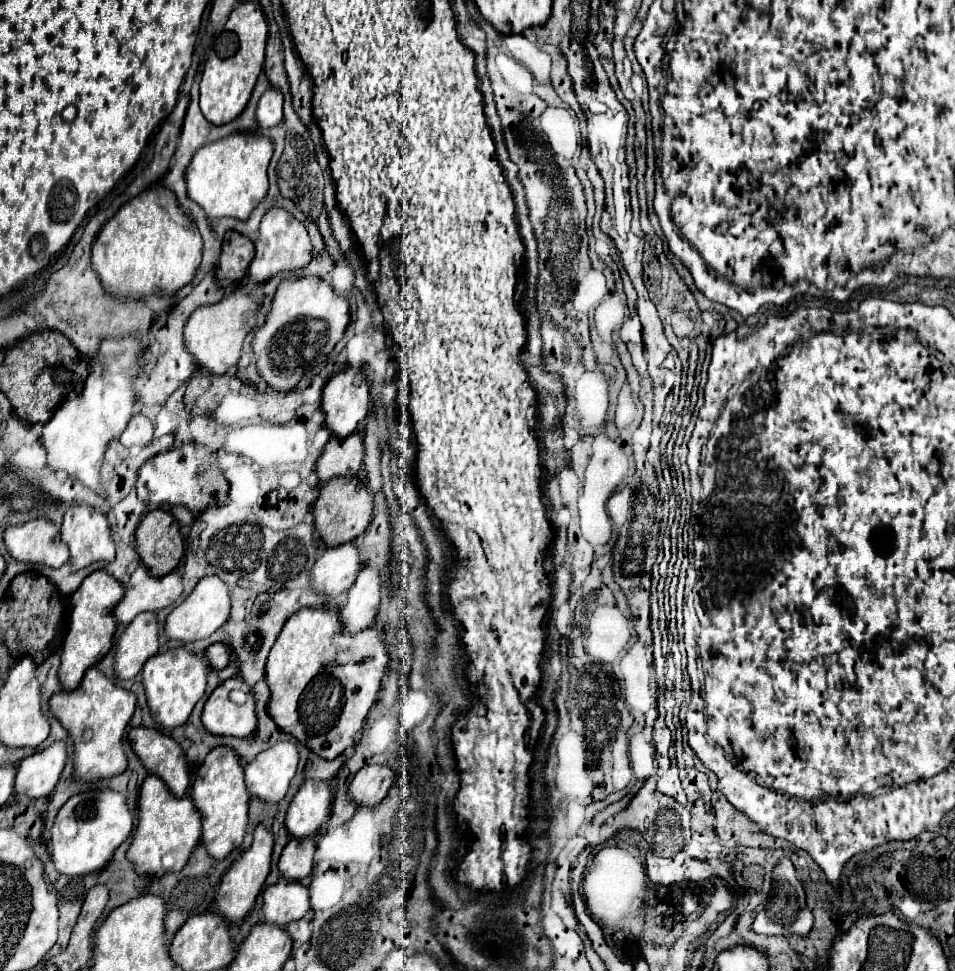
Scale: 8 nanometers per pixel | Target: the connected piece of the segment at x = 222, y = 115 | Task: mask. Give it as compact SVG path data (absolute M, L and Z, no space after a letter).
M240 3L228 17L222 33L214 43L214 51L210 53L202 81L200 81L200 109L204 117L214 125L224 125L236 119L256 85L258 75L262 73L264 63L264 49L266 49L268 25L258 3Z

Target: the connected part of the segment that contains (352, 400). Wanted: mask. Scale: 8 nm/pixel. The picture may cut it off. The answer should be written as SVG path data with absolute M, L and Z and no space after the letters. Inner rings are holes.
M346 369L334 375L322 395L326 427L334 437L348 437L370 409L370 383L360 369Z

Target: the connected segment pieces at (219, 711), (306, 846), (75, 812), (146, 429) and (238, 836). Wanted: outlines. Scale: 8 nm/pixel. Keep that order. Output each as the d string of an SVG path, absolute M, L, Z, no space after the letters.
M232 677L218 685L208 697L202 711L202 725L212 735L248 737L256 731L256 707L254 699L248 697L244 705L236 705L228 699L232 689L248 689L240 677Z
M310 837L290 839L282 849L282 855L278 861L280 873L290 881L302 881L312 873L314 851L316 851L316 843Z
M110 789L86 791L70 797L66 805L58 811L52 827L52 861L58 873L76 877L100 871L112 853L128 839L132 831L132 815L128 811L126 799Z
M134 415L120 435L120 443L126 447L146 447L154 437L154 425L148 417L144 415Z
M216 747L206 755L192 783L190 797L194 799L194 805L202 815L202 843L206 851L214 859L224 859L244 839L250 801L244 785L244 767L230 747Z

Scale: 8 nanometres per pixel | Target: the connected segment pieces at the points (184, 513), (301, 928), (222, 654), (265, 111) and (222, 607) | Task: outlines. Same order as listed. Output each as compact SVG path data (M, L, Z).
M172 507L170 513L174 515L174 519L180 523L180 525L192 525L194 523L194 515L186 509L186 507Z
M310 915L304 917L304 919L300 919L300 921L296 921L296 923L290 923L290 925L286 927L286 931L288 931L288 935L290 935L294 941L306 943L306 941L310 939L310 935L312 935L312 931L310 931Z
M214 643L214 645L210 645L210 647L206 649L206 657L208 657L208 661L210 661L210 667L216 669L216 671L220 671L220 669L224 669L224 667L228 665L228 661L230 661L230 651L228 651L228 647L222 645L222 643Z
M270 87L258 103L256 109L256 121L260 127L268 129L268 127L276 127L282 121L282 93L274 87Z
M204 577L194 591L178 605L172 609L172 613L166 617L164 633L168 639L176 639L182 643L192 643L198 639L210 637L220 625L226 623L230 615L230 597L228 597L228 587L224 581L218 577Z

